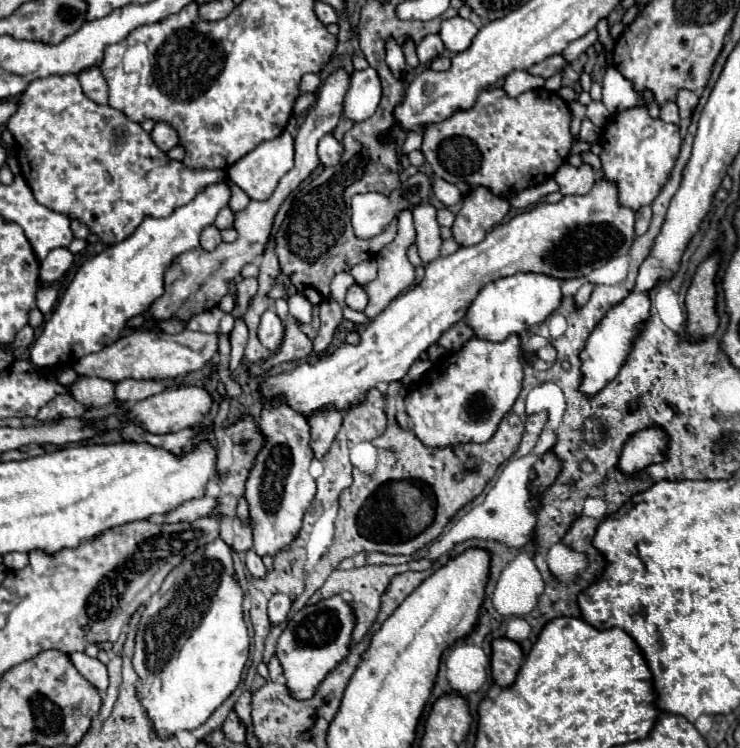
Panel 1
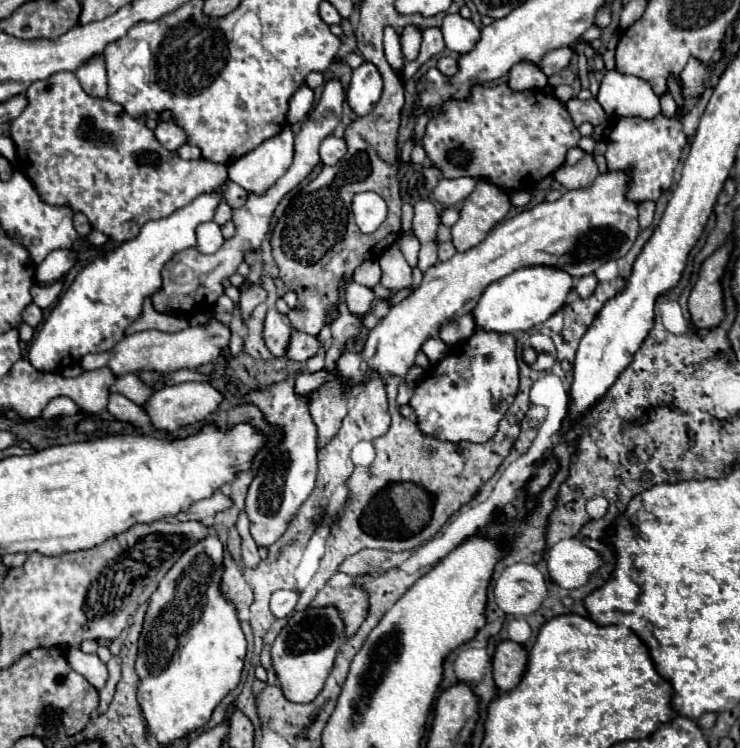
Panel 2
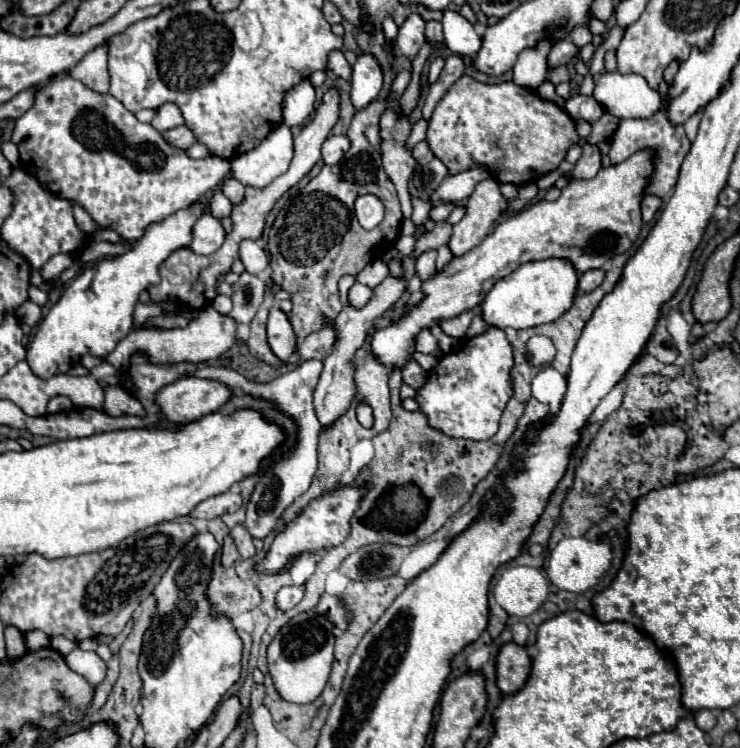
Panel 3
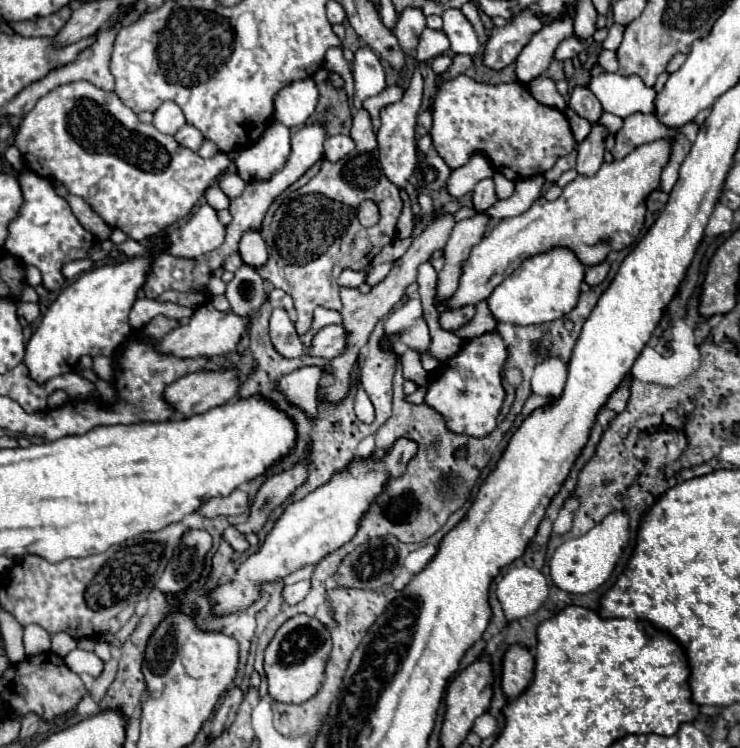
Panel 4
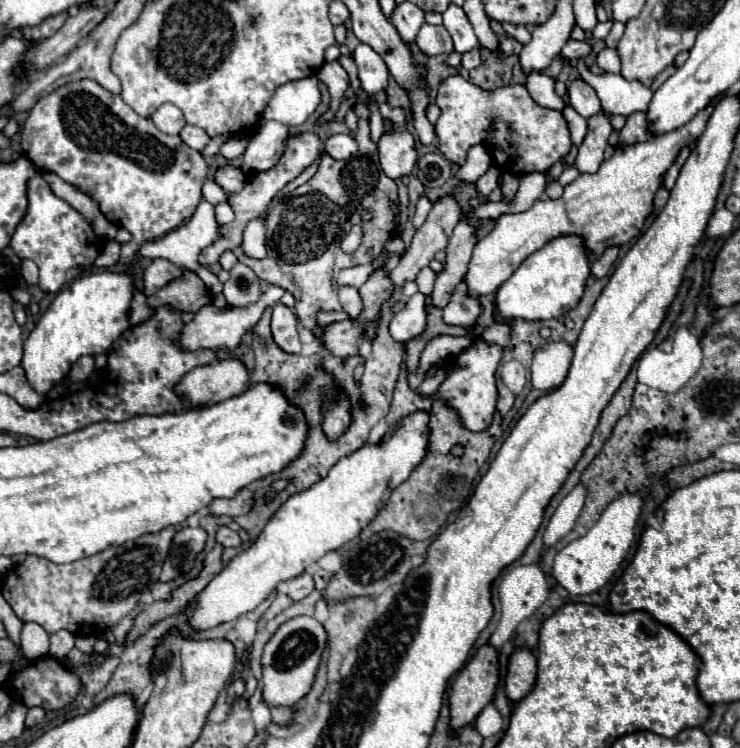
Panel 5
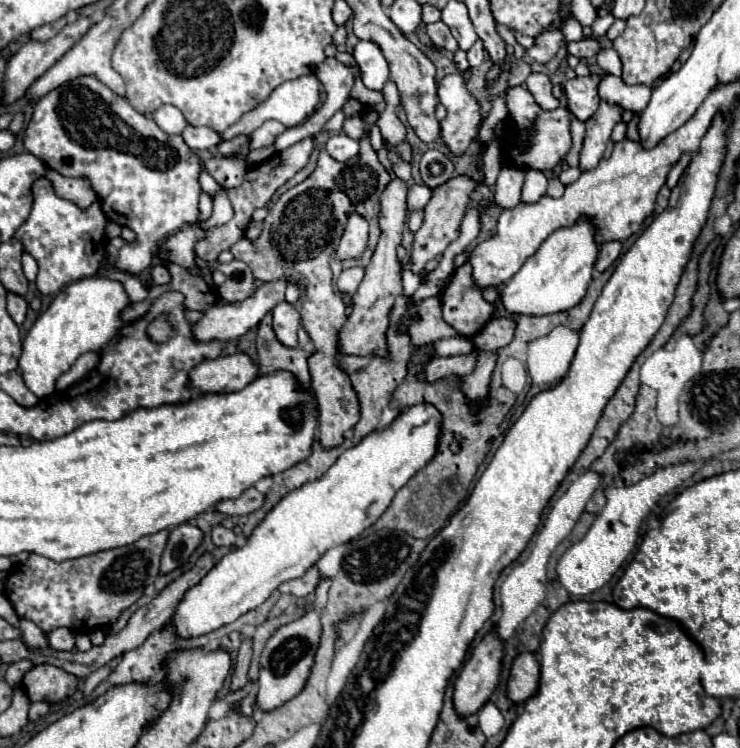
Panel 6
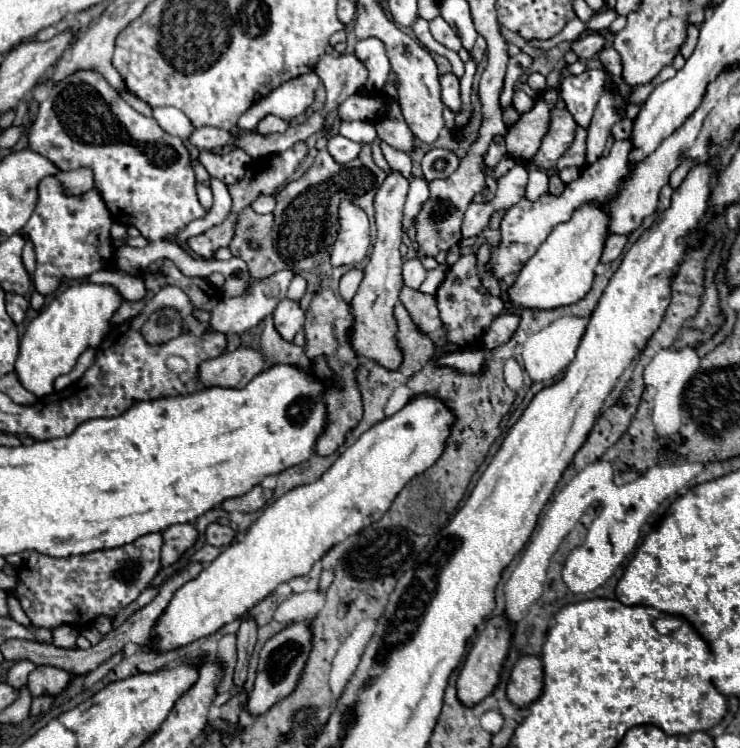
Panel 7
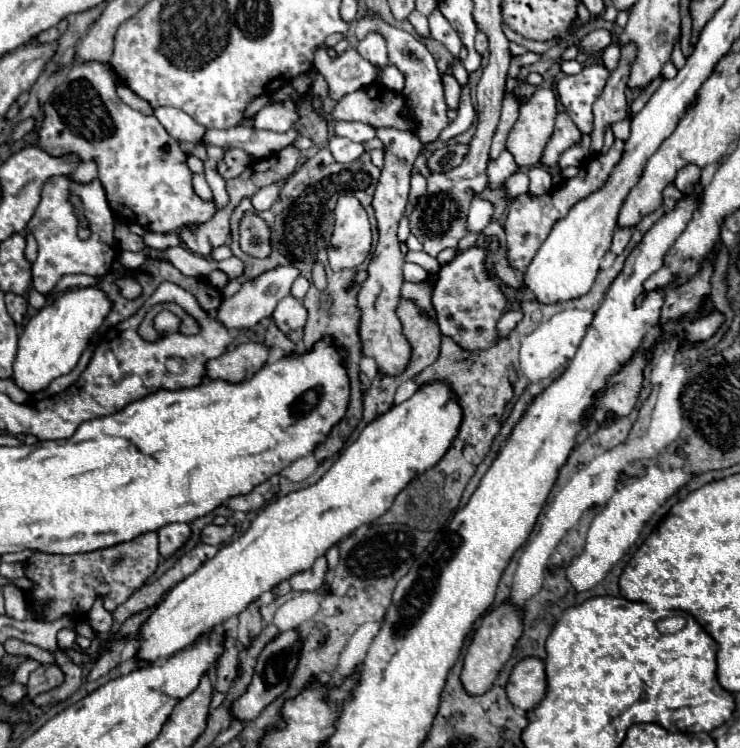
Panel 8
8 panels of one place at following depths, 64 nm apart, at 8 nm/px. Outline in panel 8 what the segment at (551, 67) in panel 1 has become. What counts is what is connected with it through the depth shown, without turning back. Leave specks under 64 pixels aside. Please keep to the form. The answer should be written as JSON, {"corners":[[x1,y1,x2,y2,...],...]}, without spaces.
{"corners":[[594,30,594,32,590,32,590,34,580,42,580,48,582,48,586,54,598,54,598,52,602,52,610,42,612,42,612,38,610,38,610,32,608,32,608,30]]}

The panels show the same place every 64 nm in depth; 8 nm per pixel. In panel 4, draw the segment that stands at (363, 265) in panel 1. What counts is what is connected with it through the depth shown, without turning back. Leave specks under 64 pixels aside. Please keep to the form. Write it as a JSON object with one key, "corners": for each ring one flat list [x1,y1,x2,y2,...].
{"corners":[[388,262,388,264,376,264,376,266,372,266,372,268,366,272,366,284,376,286,378,282,382,282,382,280,386,278,386,274,390,272,390,268,392,268,390,262]]}

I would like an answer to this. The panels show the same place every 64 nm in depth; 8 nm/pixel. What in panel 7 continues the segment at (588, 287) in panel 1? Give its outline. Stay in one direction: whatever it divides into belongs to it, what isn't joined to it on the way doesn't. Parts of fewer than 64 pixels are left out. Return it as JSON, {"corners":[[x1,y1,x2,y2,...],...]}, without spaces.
{"corners":[[608,236,608,238,606,238,606,244,604,244,604,252,602,252,600,262,602,262,602,264,614,262,614,260,622,254,624,244,626,244,626,236]]}

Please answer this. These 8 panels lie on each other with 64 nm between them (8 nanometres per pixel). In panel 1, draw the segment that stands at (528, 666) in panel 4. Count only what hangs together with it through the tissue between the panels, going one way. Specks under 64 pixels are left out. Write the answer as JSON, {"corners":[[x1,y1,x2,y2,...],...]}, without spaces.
{"corners":[[496,638,492,642,492,678,498,686,508,688,524,660,520,646,508,638]]}

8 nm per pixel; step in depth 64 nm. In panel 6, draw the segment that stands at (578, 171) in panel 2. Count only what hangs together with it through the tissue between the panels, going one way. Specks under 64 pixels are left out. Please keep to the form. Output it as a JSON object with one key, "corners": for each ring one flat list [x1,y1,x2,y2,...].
{"corners":[[600,102,600,108,596,110,596,114,590,120,586,120,586,138,580,150,580,170,586,172,598,166,606,150,606,144,610,140,612,128,620,122,620,114,622,110,618,106]]}

